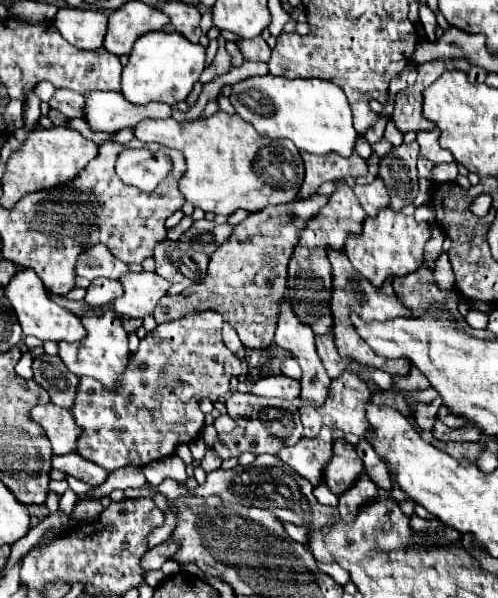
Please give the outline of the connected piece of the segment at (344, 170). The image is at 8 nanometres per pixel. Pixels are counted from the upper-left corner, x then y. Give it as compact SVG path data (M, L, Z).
M301 153L305 163L305 181L299 189L297 199L307 199L317 195L317 189L325 181L347 181L357 179L359 175L367 175L367 161L353 153L347 161L335 155L311 155Z

